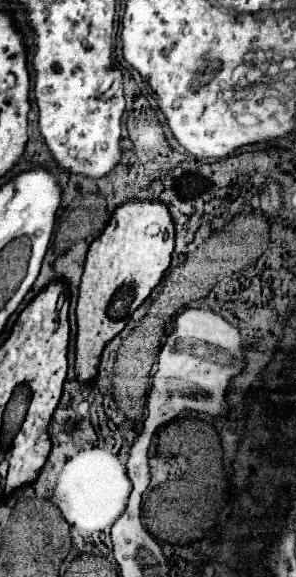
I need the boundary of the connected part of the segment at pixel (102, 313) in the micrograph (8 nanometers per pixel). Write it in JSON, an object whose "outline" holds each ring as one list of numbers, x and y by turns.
{"outline":[[130,201,118,207,104,233,90,245,76,307,76,379,82,385,94,381,106,343,128,325,132,313,160,283,172,251,174,223,160,201]]}

